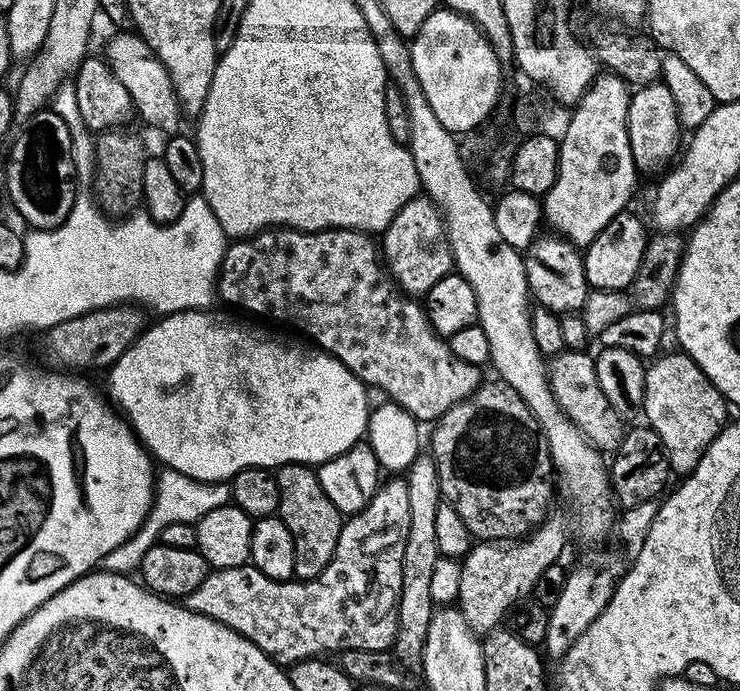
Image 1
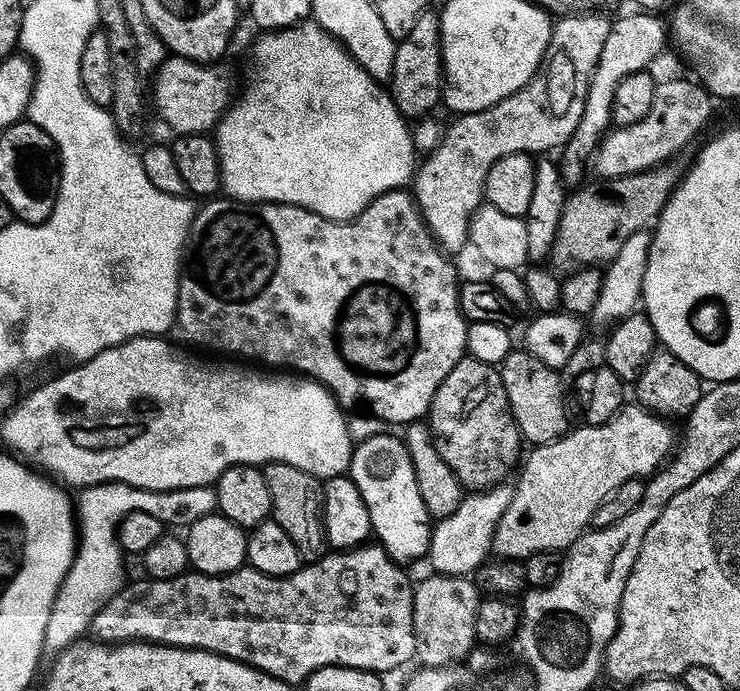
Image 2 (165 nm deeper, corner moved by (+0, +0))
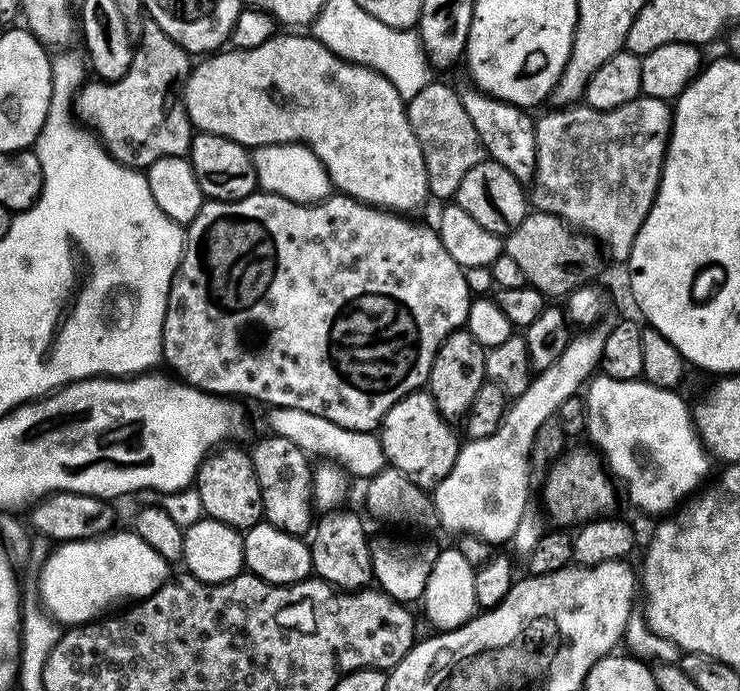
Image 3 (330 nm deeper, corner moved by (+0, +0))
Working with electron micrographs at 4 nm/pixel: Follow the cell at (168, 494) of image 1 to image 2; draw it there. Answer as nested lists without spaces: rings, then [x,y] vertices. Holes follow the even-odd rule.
[[[92,484],[88,488],[79,489],[74,500],[74,516],[78,521],[78,543],[76,545],[76,556],[72,559],[68,573],[66,574],[58,594],[54,598],[54,606],[50,610],[50,622],[46,622],[46,634],[44,635],[44,650],[48,654],[58,654],[75,643],[81,636],[92,627],[92,619],[102,610],[105,602],[111,598],[119,588],[126,583],[124,577],[125,553],[120,547],[118,529],[120,521],[126,514],[131,512],[145,512],[154,514],[165,526],[181,524],[187,526],[198,522],[198,518],[206,518],[217,511],[215,487],[203,484],[193,488],[175,488],[169,492],[155,492],[145,488],[135,488],[129,484]]]

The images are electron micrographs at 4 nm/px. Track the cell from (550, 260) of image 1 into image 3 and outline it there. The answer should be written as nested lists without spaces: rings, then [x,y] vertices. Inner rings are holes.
[[[475,86],[463,89],[460,92],[460,101],[462,106],[466,106],[466,114],[470,114],[470,122],[474,122],[474,130],[478,130],[478,138],[487,159],[498,162],[498,166],[506,166],[506,170],[510,170],[510,174],[514,174],[520,184],[531,185],[536,169],[535,119],[525,109],[504,100],[495,100]]]

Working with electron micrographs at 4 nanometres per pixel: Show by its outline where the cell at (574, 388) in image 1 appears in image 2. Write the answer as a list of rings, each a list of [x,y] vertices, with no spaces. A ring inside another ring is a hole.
[[[513,350],[498,365],[508,405],[521,437],[529,445],[549,444],[569,431],[568,408],[564,405],[566,388],[560,384],[560,372],[543,364],[526,350]]]

